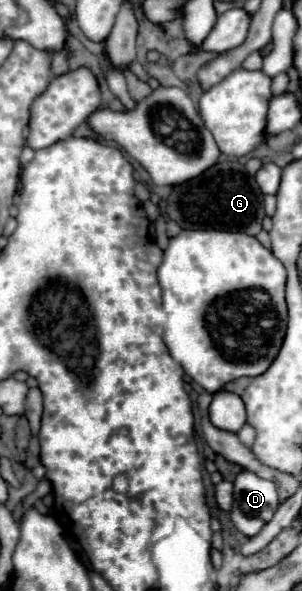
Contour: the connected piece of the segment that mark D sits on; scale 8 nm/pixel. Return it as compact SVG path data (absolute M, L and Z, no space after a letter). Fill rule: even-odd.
M242 471L234 479L234 503L230 519L240 533L254 537L272 519L278 503L276 485L272 481L250 471Z

